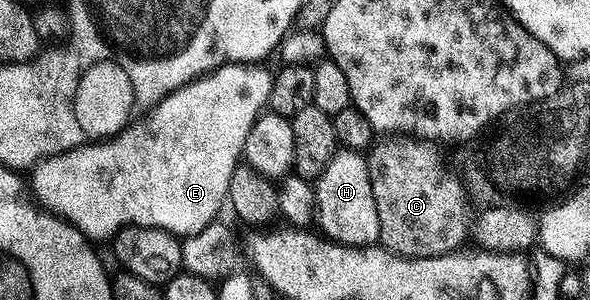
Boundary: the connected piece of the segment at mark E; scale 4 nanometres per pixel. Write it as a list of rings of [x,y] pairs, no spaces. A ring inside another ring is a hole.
[[[258,62],[225,63],[222,67],[217,67],[214,71],[207,72],[206,75],[200,75],[199,78],[194,79],[191,83],[187,83],[184,87],[179,87],[173,93],[169,93],[162,101],[154,104],[150,111],[124,127],[118,135],[106,141],[96,141],[90,145],[75,147],[71,151],[64,153],[64,155],[54,155],[40,164],[36,164],[33,169],[33,174],[35,174],[34,198],[47,210],[62,215],[82,235],[86,235],[92,240],[103,239],[106,235],[107,238],[113,237],[122,227],[130,226],[160,227],[163,231],[170,231],[176,237],[200,235],[201,232],[208,230],[214,224],[211,222],[218,217],[219,210],[225,207],[228,202],[229,177],[233,177],[233,169],[243,159],[243,146],[245,145],[245,137],[249,137],[249,129],[253,126],[255,120],[264,114],[265,108],[268,106],[271,98],[272,78],[272,72],[270,70],[267,72],[263,65]],[[59,179],[67,179],[67,183],[63,183],[63,187],[59,187]]]

